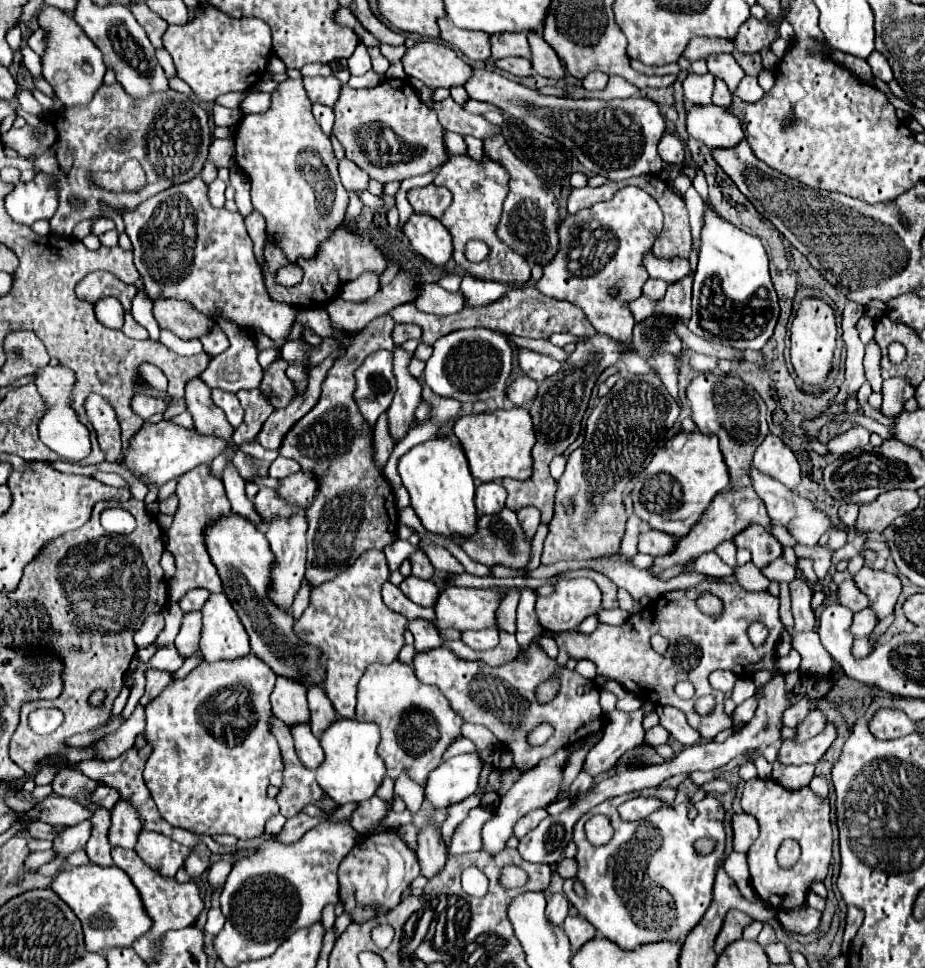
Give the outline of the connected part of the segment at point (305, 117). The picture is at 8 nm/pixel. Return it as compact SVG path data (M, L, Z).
M288 78L272 92L270 108L262 114L244 116L236 132L236 166L248 176L252 184L252 204L266 218L266 230L276 232L278 244L290 262L298 260L300 256L314 256L318 244L328 238L336 226L342 224L348 206L348 192L340 182L338 160L334 156L330 138L322 132L310 108L312 102L306 96L302 78Z

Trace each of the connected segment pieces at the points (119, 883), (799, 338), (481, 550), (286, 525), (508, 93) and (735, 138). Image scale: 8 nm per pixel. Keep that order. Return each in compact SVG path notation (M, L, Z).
M86 864L78 868L66 868L56 876L52 882L52 890L74 910L78 920L82 922L84 936L86 936L86 950L88 952L104 952L108 948L122 948L122 946L132 946L134 940L150 930L150 916L146 916L146 910L142 908L142 900L138 896L138 890L132 886L128 876L118 868L118 866L96 866L96 864Z
M818 298L802 300L790 328L790 360L796 376L804 384L822 386L832 370L834 350L836 350L836 320L834 320L832 306L826 306Z
M504 508L500 514L486 514L478 520L478 532L460 542L462 550L476 562L492 568L492 566L508 566L514 570L522 570L528 566L532 556L532 542L526 540L524 530L516 518L516 512Z
M294 514L290 518L276 518L268 532L266 538L270 542L270 548L276 556L276 562L272 566L272 586L270 586L270 598L274 600L274 604L278 604L284 610L290 610L292 600L300 588L300 582L304 578L304 570L306 570L306 516Z
M474 68L470 80L464 84L466 92L474 100L496 106L502 114L524 122L530 130L542 136L558 140L572 150L574 158L590 172L604 174L610 180L626 180L640 174L660 172L664 162L656 152L660 138L664 136L666 122L660 114L660 106L644 96L632 96L626 100L570 100L546 96L530 90L518 82L512 82L496 72Z
M692 106L686 116L688 134L708 148L734 148L744 140L740 120L720 106Z

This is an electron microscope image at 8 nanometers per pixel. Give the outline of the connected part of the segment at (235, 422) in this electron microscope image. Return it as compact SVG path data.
M214 388L214 390L212 390L212 400L214 400L214 404L216 404L218 408L224 410L228 422L230 422L234 428L242 424L244 410L242 410L236 394L232 394L232 392L222 392L222 390Z

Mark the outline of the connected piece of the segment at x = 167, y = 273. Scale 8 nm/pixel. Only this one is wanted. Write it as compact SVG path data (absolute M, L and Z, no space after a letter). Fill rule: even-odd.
M196 176L194 180L182 182L182 184L176 184L176 186L168 188L168 190L164 190L164 192L160 192L160 194L148 198L148 200L142 202L134 212L124 212L122 218L124 218L124 224L126 224L126 234L130 236L132 246L134 246L134 264L136 264L140 276L144 278L144 288L146 288L146 292L148 292L148 296L150 296L152 300L156 300L156 298L178 298L178 300L186 300L186 302L190 302L196 310L200 310L202 314L206 314L206 316L210 316L210 318L214 318L216 312L222 312L226 318L238 322L244 330L246 330L246 328L248 328L248 330L262 330L262 332L264 332L266 336L270 336L278 346L284 344L286 336L288 336L290 330L292 330L292 322L294 322L296 310L294 310L292 304L272 302L272 300L268 298L266 288L264 288L264 280L262 280L262 272L260 272L260 266L258 266L258 262L256 262L256 258L254 258L252 240L250 240L248 232L246 232L242 214L230 212L230 210L226 210L226 208L214 208L214 206L210 204L210 198L208 198L208 184L206 184L200 176Z

